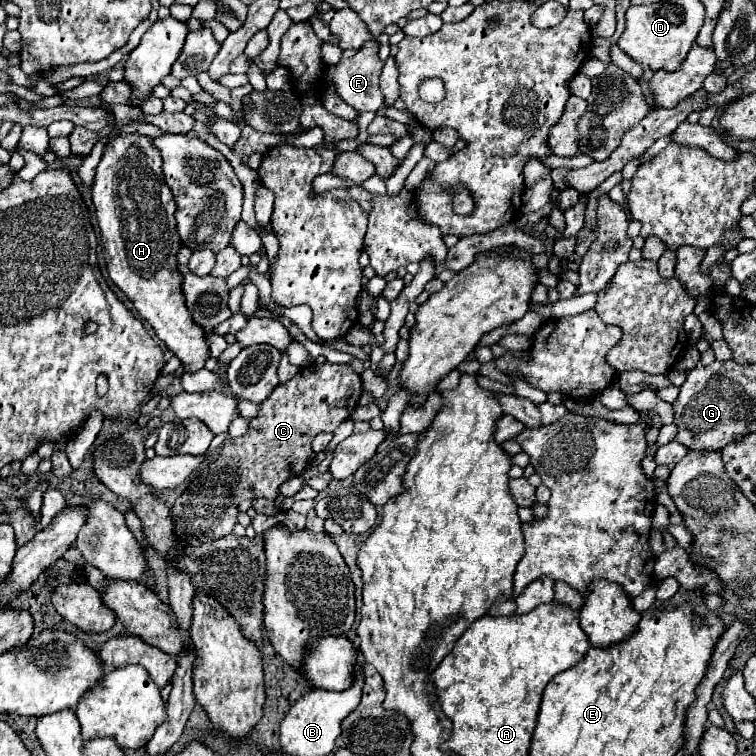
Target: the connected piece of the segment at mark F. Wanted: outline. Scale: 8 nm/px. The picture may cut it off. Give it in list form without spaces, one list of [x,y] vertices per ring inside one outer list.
[[[369,40],[353,58],[341,60],[337,66],[329,66],[325,70],[325,76],[335,84],[337,94],[349,106],[353,106],[359,114],[361,112],[377,112],[383,106],[383,94],[379,90],[379,76],[381,76],[383,62],[377,58],[377,50],[379,50],[377,40]]]

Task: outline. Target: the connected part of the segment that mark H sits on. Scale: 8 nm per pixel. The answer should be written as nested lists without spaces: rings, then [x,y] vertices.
[[[141,134],[111,138],[97,166],[91,194],[109,278],[153,326],[157,338],[185,364],[185,370],[193,372],[203,368],[209,358],[209,348],[201,326],[191,320],[181,292],[181,274],[177,272],[175,258],[181,248],[173,216],[175,202],[161,176],[161,156],[151,144],[151,138]]]

